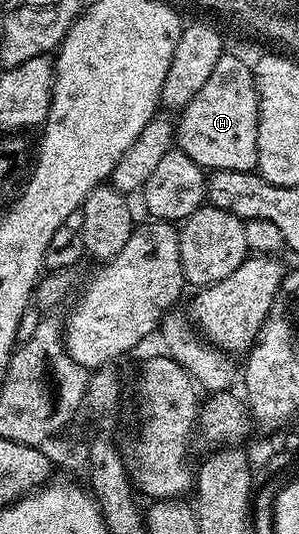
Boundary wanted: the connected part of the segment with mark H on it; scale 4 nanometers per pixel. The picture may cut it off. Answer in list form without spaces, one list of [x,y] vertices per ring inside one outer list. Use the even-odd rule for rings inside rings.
[[[224,53],[220,61],[216,61],[216,69],[204,81],[200,93],[188,101],[176,119],[176,147],[183,151],[196,165],[211,171],[254,171],[258,165],[258,90],[254,84],[254,72],[251,64],[245,63],[238,55]]]

